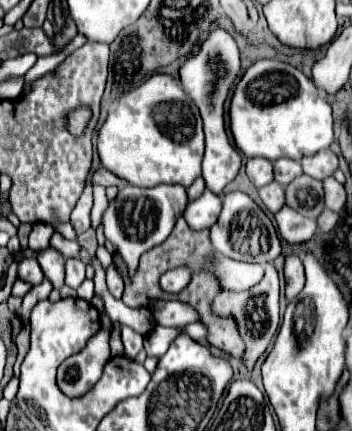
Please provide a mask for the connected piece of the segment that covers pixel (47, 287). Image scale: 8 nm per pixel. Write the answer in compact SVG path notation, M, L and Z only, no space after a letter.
M45 279L43 283L35 285L35 287L33 287L25 297L23 297L23 305L21 305L21 309L17 311L17 313L19 313L19 317L23 319L23 323L27 323L27 321L29 321L29 313L31 313L31 309L33 309L39 301L43 301L43 299L47 299L47 297L49 297L51 289L53 289L53 285Z

